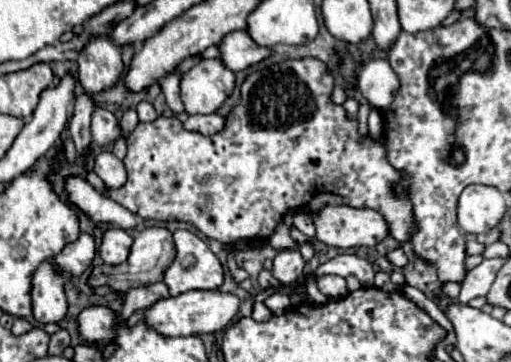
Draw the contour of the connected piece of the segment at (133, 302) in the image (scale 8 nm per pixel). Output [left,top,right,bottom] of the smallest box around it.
[118,283,168,319]

